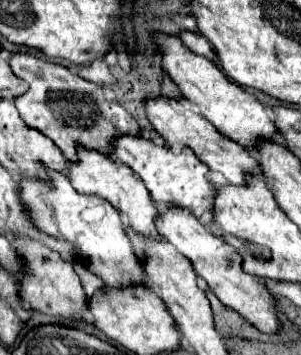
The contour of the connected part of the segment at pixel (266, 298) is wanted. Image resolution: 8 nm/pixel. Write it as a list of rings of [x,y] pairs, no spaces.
[[[165,205],[165,209],[157,215],[157,231],[163,239],[173,243],[175,249],[193,263],[193,269],[207,281],[209,289],[217,295],[217,299],[223,305],[235,309],[241,317],[245,317],[249,323],[253,323],[265,333],[273,333],[279,327],[273,295],[265,289],[265,285],[257,277],[241,269],[241,257],[235,253],[235,249],[223,243],[221,239],[213,237],[205,229],[205,225],[197,221],[193,213],[189,213],[189,209],[177,209],[177,205]]]

